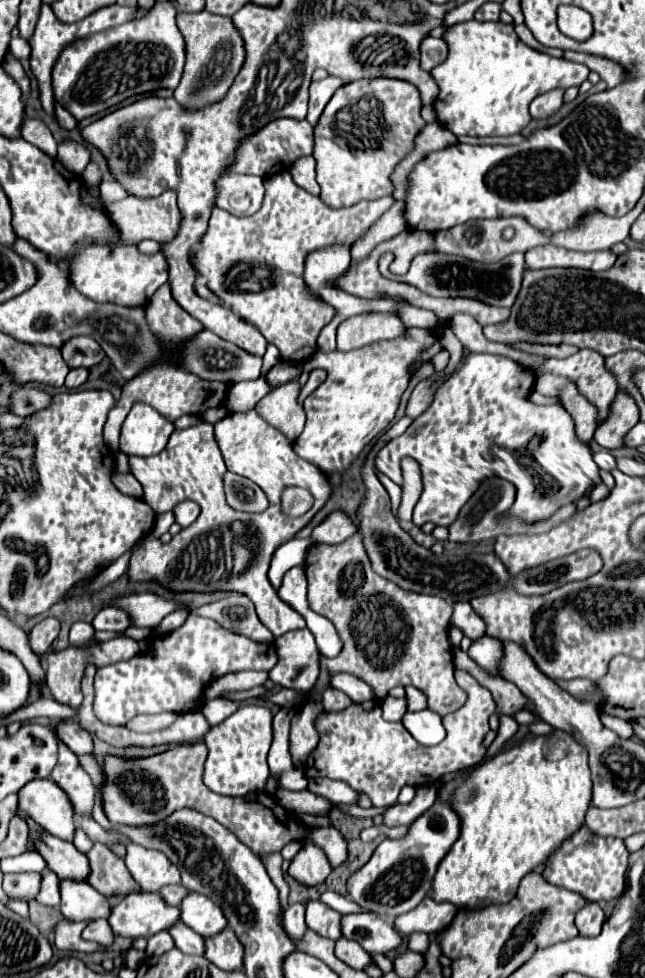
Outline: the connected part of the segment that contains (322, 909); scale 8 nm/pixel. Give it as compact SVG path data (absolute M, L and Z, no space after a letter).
M309 900L305 906L305 924L319 936L337 940L341 938L341 914L325 906L321 900Z

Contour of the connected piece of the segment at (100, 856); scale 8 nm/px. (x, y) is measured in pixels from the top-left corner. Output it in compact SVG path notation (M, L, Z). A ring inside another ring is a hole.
M93 844L89 852L85 852L89 860L89 884L101 892L103 896L123 898L129 892L137 892L137 882L131 878L125 862L117 858L105 844Z

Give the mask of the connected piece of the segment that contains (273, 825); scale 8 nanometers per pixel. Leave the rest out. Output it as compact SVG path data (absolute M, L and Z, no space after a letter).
M205 742L195 744L179 744L169 748L167 752L147 756L147 758L121 758L107 754L103 760L103 784L99 786L103 812L113 826L147 826L167 818L171 812L179 808L193 808L201 814L207 814L229 828L243 844L247 844L253 854L265 856L271 852L279 852L291 840L313 842L321 846L331 862L331 866L339 866L347 858L347 840L335 828L313 828L307 830L303 824L295 822L295 826L287 828L283 824L283 810L275 804L275 800L267 792L253 792L243 798L229 798L211 792L203 784L203 764L205 764L207 748Z

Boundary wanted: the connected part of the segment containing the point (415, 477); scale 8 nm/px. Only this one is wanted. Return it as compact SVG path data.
M406 457L402 463L404 463L402 466L404 482L401 484L401 504L397 510L397 518L399 518L399 522L407 522L407 520L411 520L411 512L420 498L423 486L417 461Z

